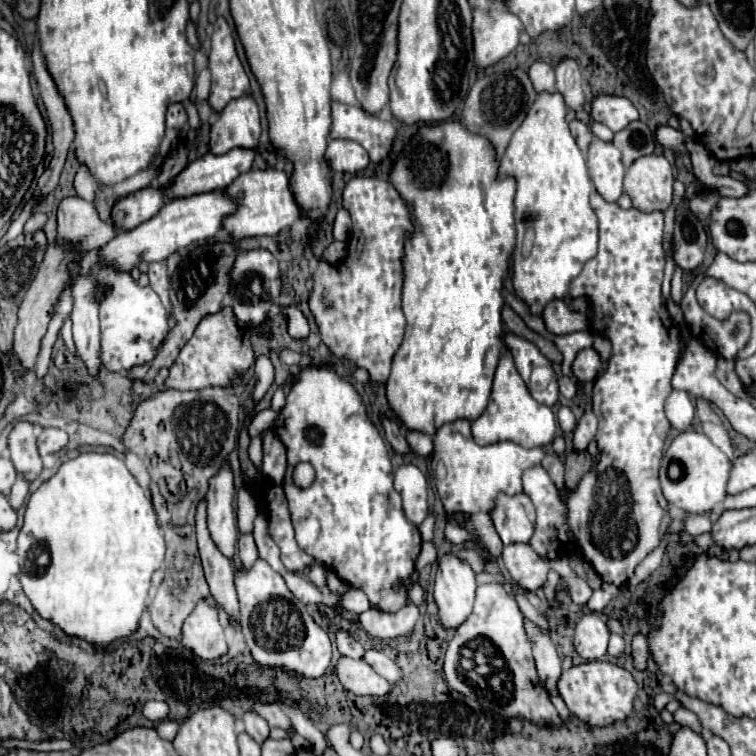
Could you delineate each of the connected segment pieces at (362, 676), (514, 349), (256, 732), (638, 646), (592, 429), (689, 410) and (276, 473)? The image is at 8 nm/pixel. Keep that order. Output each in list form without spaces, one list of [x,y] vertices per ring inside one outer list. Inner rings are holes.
[[[341,656],[337,662],[337,676],[345,690],[353,694],[367,694],[367,696],[385,696],[391,690],[391,684],[381,678],[367,662],[353,660]]]
[[[505,334],[503,340],[505,340],[507,348],[511,350],[511,354],[513,354],[513,358],[515,358],[515,366],[517,366],[521,378],[523,378],[527,384],[529,384],[531,370],[533,370],[535,366],[549,366],[549,364],[551,364],[551,362],[539,352],[539,348],[537,348],[535,344],[527,342],[527,340],[523,340],[523,338],[515,336],[515,334]]]
[[[249,710],[243,714],[243,726],[245,732],[259,744],[263,744],[269,738],[269,724],[265,718],[261,718],[255,710]]]
[[[637,634],[633,638],[633,666],[635,670],[643,672],[647,670],[647,660],[649,660],[649,646],[643,634]]]
[[[585,410],[573,432],[575,450],[585,450],[587,444],[595,438],[595,432],[597,432],[597,416],[593,410]]]
[[[673,390],[665,402],[665,414],[673,428],[685,430],[695,416],[695,406],[691,402],[691,396],[683,390]]]
[[[267,430],[263,434],[263,466],[261,472],[271,484],[283,484],[287,470],[287,450],[283,448],[283,442],[275,436],[273,430]]]

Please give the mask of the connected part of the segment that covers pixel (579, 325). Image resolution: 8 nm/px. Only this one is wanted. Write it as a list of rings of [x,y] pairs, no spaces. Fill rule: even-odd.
[[[551,300],[543,310],[543,322],[555,336],[569,334],[575,330],[587,330],[587,316],[571,312],[563,300]]]

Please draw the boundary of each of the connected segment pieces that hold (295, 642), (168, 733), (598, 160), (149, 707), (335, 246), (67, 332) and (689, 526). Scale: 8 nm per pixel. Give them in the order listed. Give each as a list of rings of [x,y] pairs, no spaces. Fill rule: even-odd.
[[[257,560],[251,570],[235,572],[235,586],[241,604],[239,624],[259,666],[285,666],[305,678],[319,678],[327,672],[333,656],[329,634],[313,622],[305,604],[289,592],[281,574],[265,560]]]
[[[173,720],[173,722],[169,722],[169,724],[159,724],[155,730],[157,730],[157,734],[159,734],[161,738],[165,738],[165,740],[173,740],[175,734],[177,734],[177,730],[179,730],[179,726],[181,726],[181,722]]]
[[[593,140],[587,154],[587,168],[597,192],[607,202],[617,202],[623,192],[623,176],[625,176],[621,152],[611,142]]]
[[[147,702],[145,706],[143,706],[143,716],[147,718],[147,720],[153,720],[153,722],[157,722],[157,720],[165,720],[167,716],[169,716],[169,706],[167,704],[163,704],[163,702]]]
[[[333,242],[325,248],[323,258],[325,258],[327,264],[337,264],[343,258],[343,254],[345,254],[345,244],[343,242]]]
[[[68,318],[64,321],[64,326],[61,328],[60,334],[67,346],[69,348],[70,352],[73,352],[73,354],[76,353],[76,348],[73,342],[72,337],[72,322],[71,319]]]
[[[701,514],[701,516],[689,516],[687,522],[685,522],[685,530],[691,534],[691,536],[699,536],[699,534],[705,534],[705,532],[711,532],[711,522],[707,518],[707,514]]]

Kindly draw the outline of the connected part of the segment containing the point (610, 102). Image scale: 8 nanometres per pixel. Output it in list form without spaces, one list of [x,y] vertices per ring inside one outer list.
[[[597,96],[591,106],[591,116],[595,122],[609,126],[613,132],[623,130],[629,122],[639,118],[635,106],[623,96]]]

